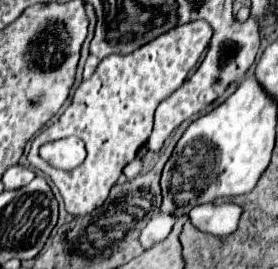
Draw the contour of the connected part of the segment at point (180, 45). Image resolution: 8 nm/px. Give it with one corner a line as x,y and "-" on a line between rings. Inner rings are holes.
188,22
178,25
176,30
160,34
152,42
140,46
138,50
126,56
114,54
104,58
92,78
76,88
70,106
47,129
46,136
34,138
28,162
48,176
58,172
56,180
52,182
60,190
68,214
86,216
94,208
98,208
102,200
106,200
110,188
120,178
124,166
136,158
138,148
148,140
158,104
184,84
190,70
198,64
202,52
208,48
210,38
212,28
207,22
-
70,127
75,127
71,130
76,130
77,137
84,142
88,150
86,162
70,172
50,168
38,158
38,148
48,139
53,141
70,136

